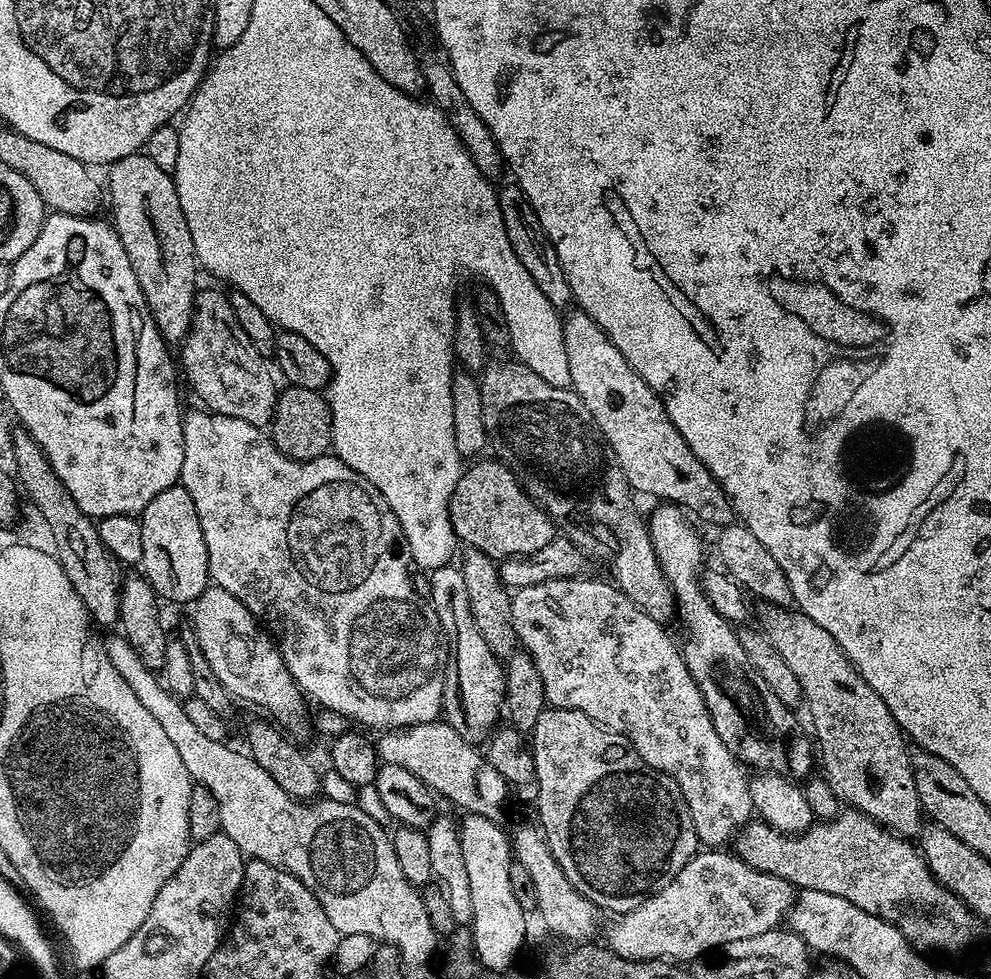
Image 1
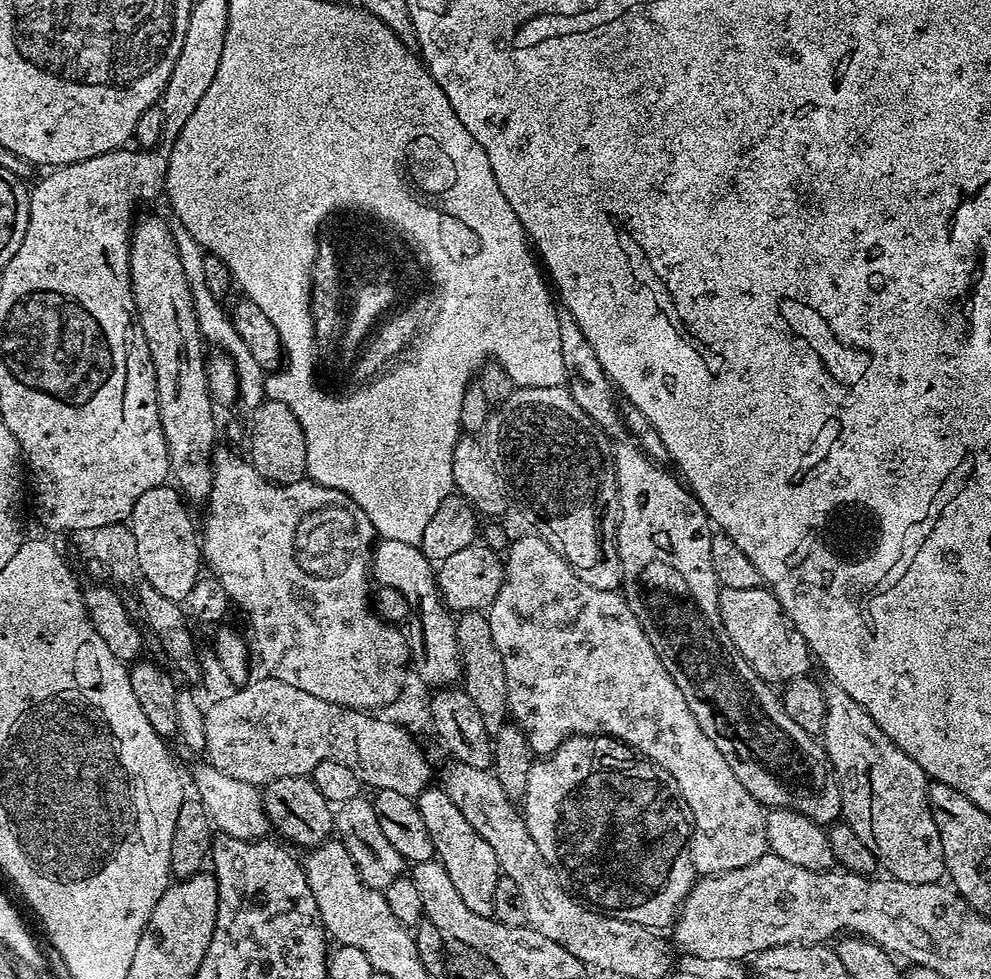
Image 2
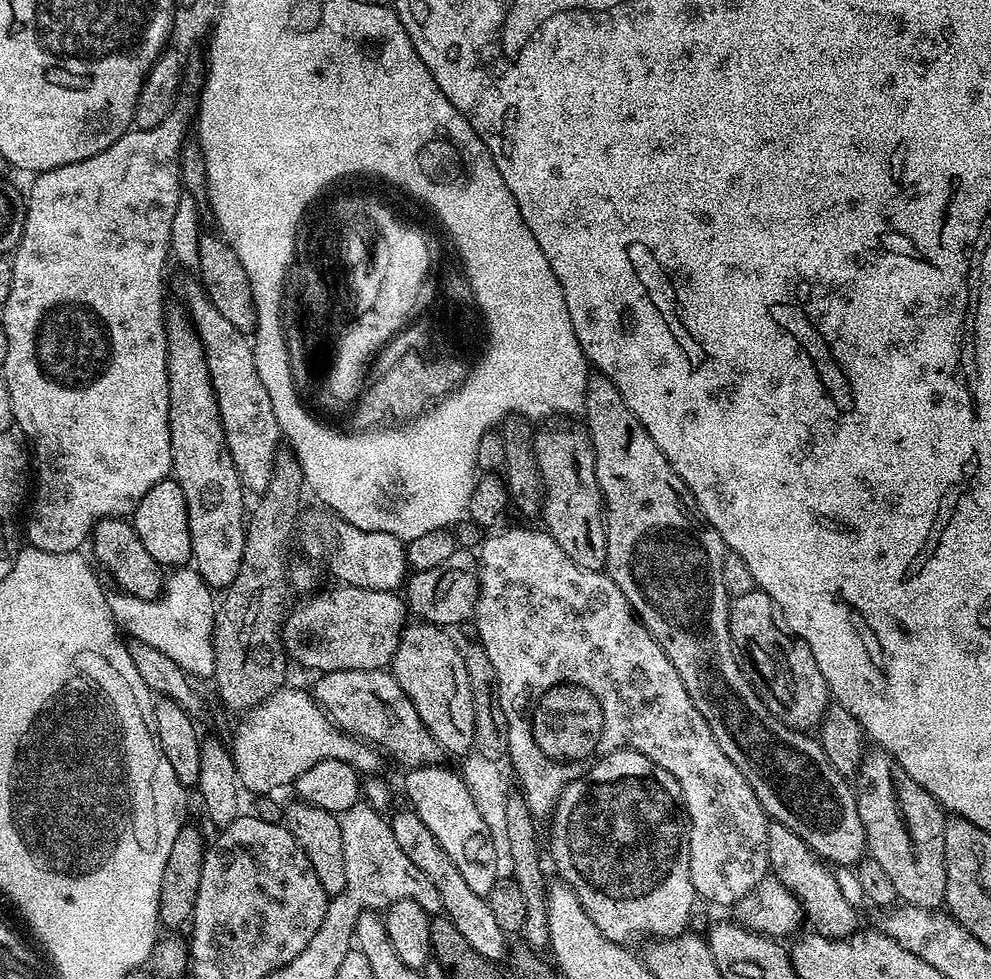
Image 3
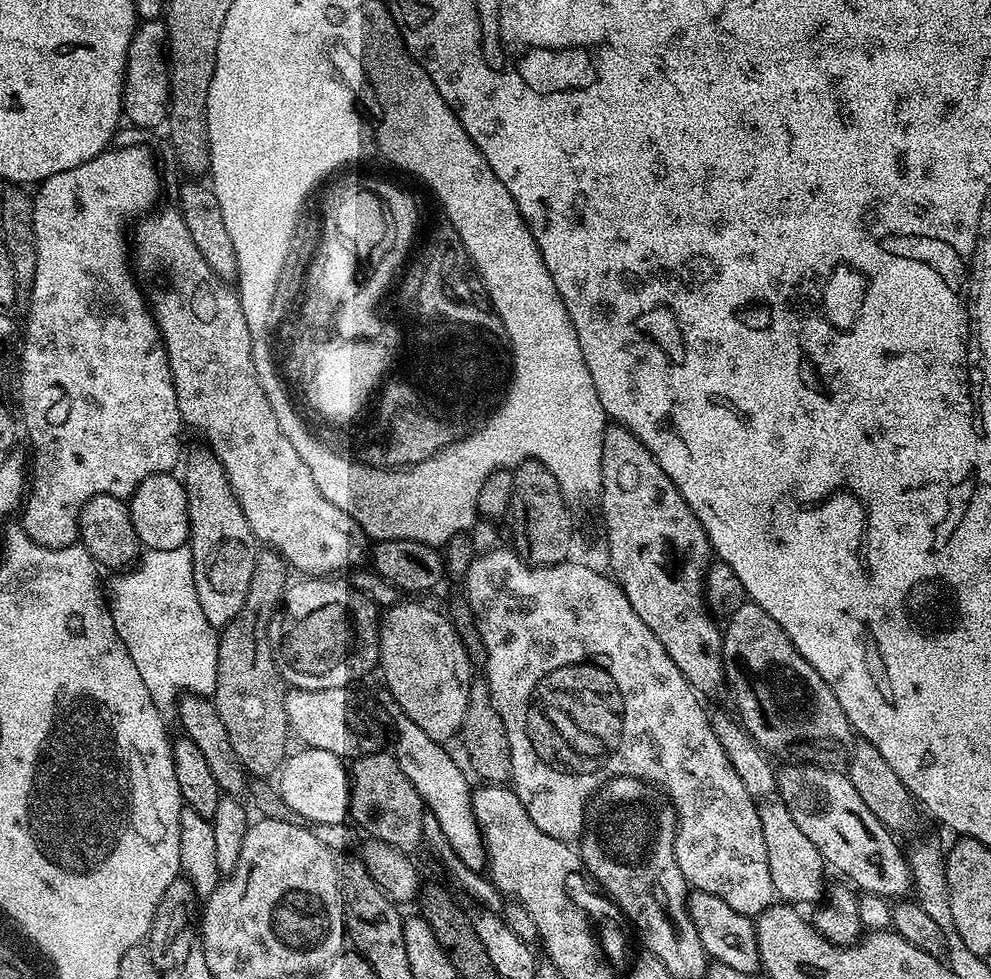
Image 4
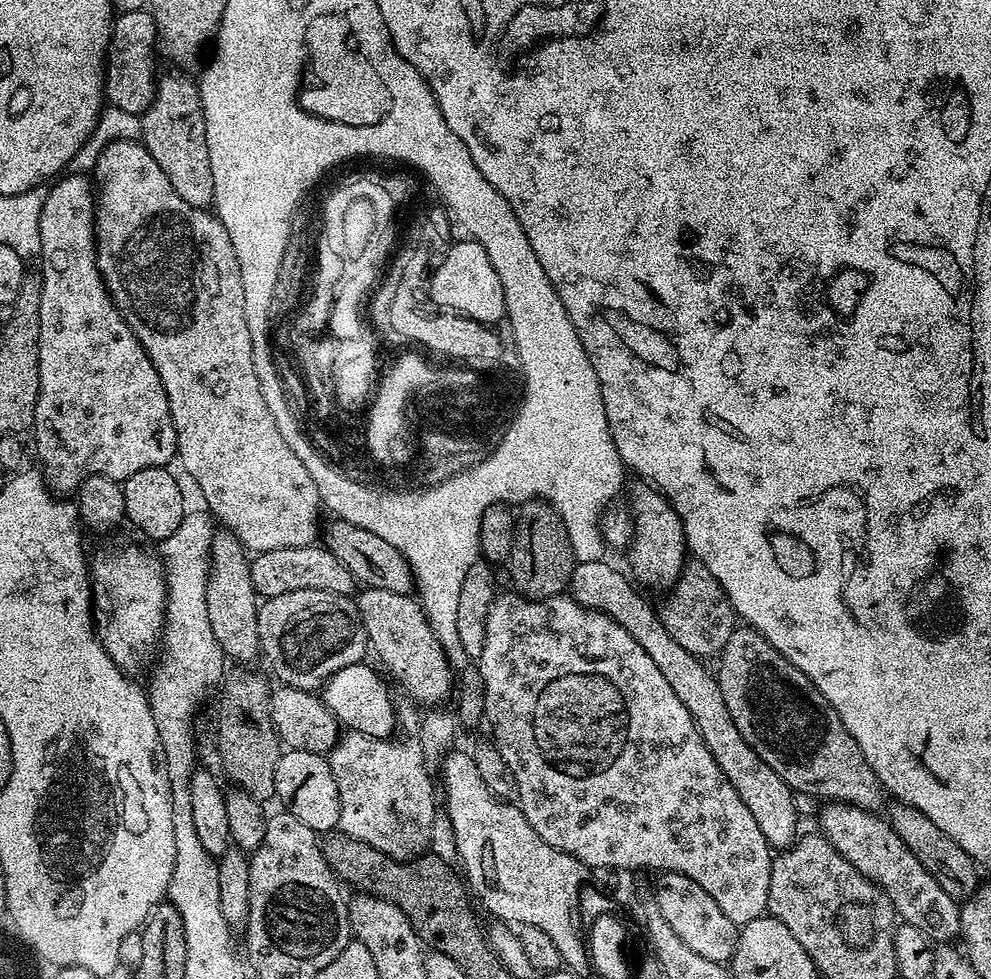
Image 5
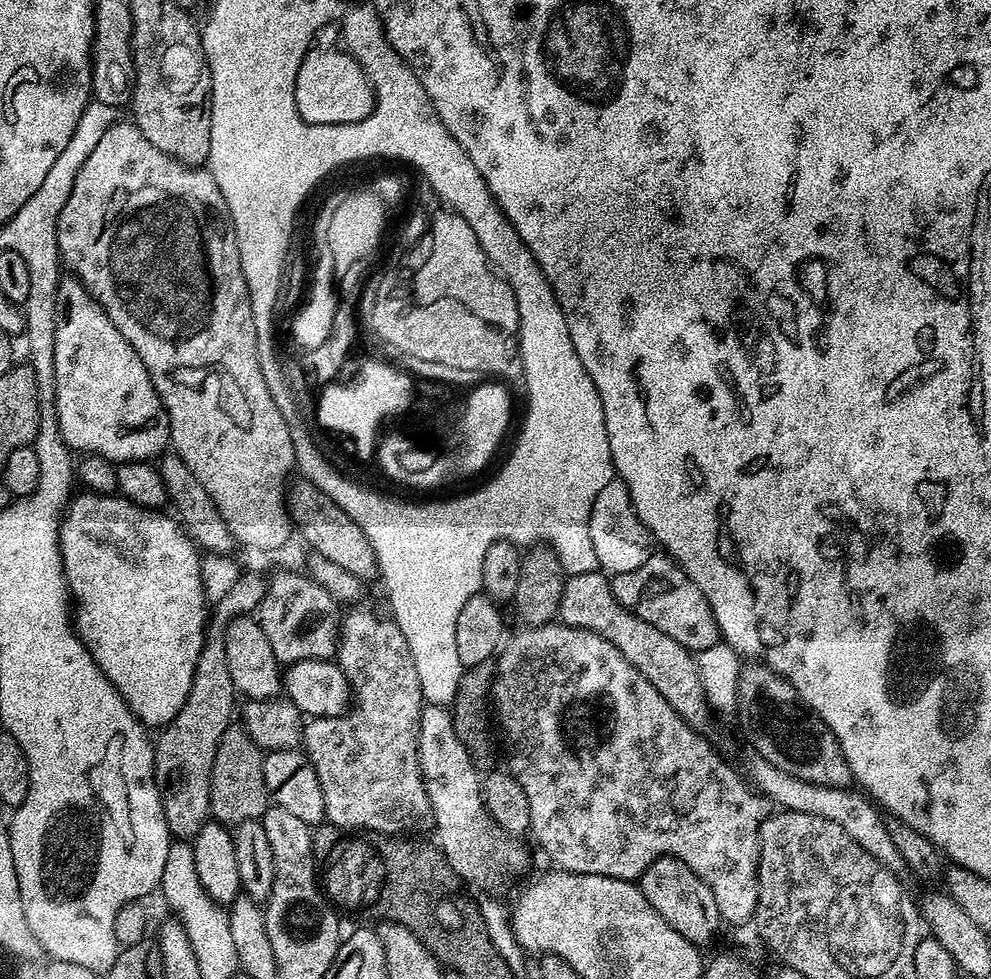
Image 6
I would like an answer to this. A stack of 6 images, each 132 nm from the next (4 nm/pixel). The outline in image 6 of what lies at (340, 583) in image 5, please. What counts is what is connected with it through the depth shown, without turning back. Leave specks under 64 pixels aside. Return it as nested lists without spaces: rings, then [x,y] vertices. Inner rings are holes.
[[[244,570],[234,582],[234,586],[230,586],[230,590],[226,590],[226,594],[222,594],[222,598],[215,601],[212,612],[213,628],[210,638],[205,639],[204,649],[198,658],[188,700],[182,706],[182,710],[178,710],[173,720],[164,725],[157,735],[161,736],[155,737],[156,785],[160,791],[160,801],[169,833],[177,841],[191,841],[192,837],[198,834],[198,830],[202,830],[202,826],[209,823],[208,807],[214,754],[218,754],[218,742],[222,742],[222,734],[226,734],[226,730],[233,727],[232,711],[235,708],[237,711],[238,708],[238,693],[230,678],[230,666],[226,666],[224,629],[228,627],[229,620],[235,616],[243,616],[259,609],[265,587],[265,577]]]

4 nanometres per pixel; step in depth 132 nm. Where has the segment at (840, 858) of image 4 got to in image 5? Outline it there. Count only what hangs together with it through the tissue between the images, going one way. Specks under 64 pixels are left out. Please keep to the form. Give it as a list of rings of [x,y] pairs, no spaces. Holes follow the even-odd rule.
[[[839,802],[829,803],[825,808],[828,809],[820,816],[819,831],[865,878],[880,885],[903,923],[922,930],[932,942],[952,942],[960,936],[960,904],[910,854],[906,842],[898,838],[883,815]]]

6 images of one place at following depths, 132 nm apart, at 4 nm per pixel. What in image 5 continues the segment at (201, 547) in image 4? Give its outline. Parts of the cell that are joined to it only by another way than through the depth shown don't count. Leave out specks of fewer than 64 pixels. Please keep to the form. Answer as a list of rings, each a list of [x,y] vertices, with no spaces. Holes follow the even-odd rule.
[[[227,530],[217,531],[212,537],[212,561],[208,563],[208,581],[206,582],[206,610],[210,614],[210,626],[214,630],[214,638],[218,638],[218,646],[229,661],[252,660],[260,656],[258,597],[254,590],[254,582],[250,578],[250,560],[239,538]]]

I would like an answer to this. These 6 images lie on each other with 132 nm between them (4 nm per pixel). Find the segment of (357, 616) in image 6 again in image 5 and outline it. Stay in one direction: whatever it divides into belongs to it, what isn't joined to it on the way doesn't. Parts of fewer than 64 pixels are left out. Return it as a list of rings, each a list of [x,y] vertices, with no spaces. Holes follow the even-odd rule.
[[[348,732],[336,741],[336,747],[327,753],[326,759],[334,774],[334,782],[338,782],[339,831],[350,834],[350,838],[358,838],[358,842],[366,842],[366,846],[374,846],[374,850],[382,850],[382,854],[390,858],[410,860],[429,851],[430,826],[434,826],[438,796],[432,793],[434,776],[424,767],[419,739],[396,739],[379,740],[366,734]]]

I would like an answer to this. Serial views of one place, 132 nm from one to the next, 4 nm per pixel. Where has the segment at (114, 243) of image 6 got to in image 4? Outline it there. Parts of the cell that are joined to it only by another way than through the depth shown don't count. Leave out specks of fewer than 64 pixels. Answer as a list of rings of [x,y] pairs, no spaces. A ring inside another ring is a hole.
[[[157,207],[139,217],[135,228],[134,275],[164,339],[180,419],[194,431],[204,432],[207,447],[222,462],[226,478],[230,478],[230,486],[238,498],[238,506],[242,506],[242,514],[246,514],[246,522],[250,522],[250,530],[257,541],[271,551],[279,552],[295,571],[297,568],[308,578],[328,578],[336,574],[332,572],[347,573],[359,569],[370,552],[369,537],[346,510],[338,510],[338,506],[318,490],[310,466],[302,462],[290,438],[282,434],[282,426],[278,426],[278,418],[274,418],[274,410],[254,370],[250,330],[246,330],[246,317],[242,314],[235,287],[220,280],[218,274],[210,270],[206,258],[202,258],[198,246],[194,246],[194,238],[190,238],[182,214],[175,207]]]

